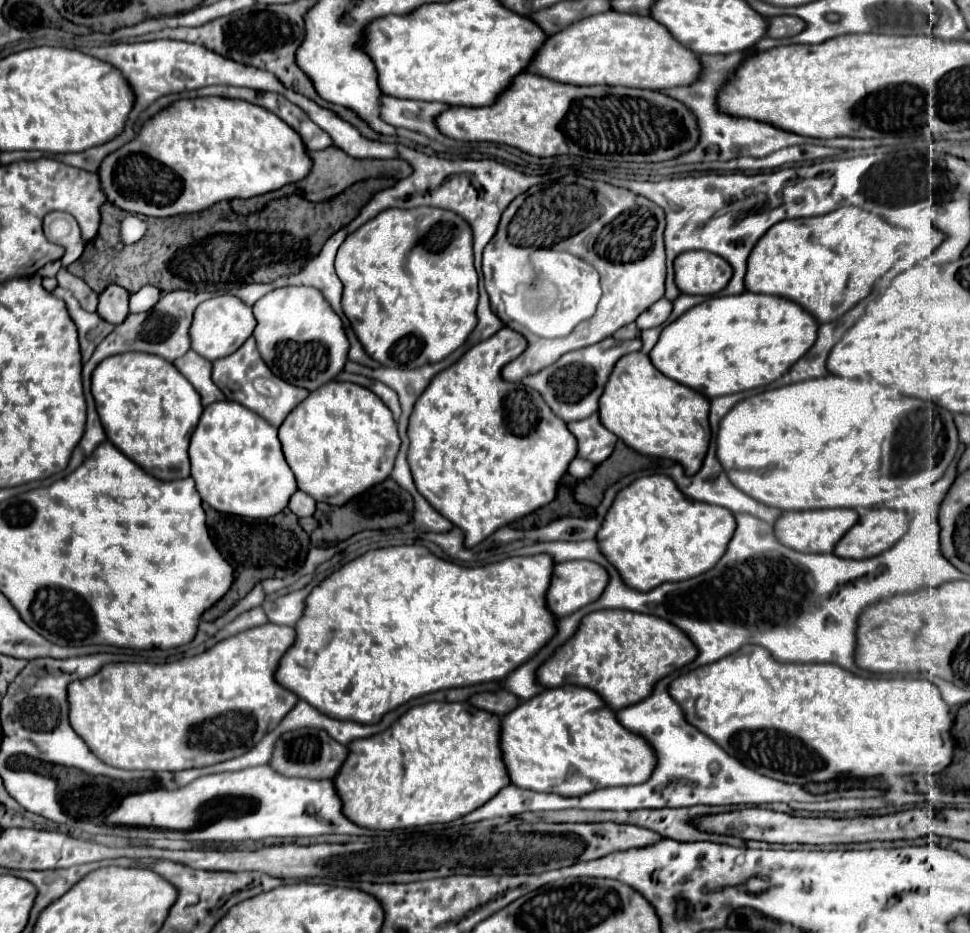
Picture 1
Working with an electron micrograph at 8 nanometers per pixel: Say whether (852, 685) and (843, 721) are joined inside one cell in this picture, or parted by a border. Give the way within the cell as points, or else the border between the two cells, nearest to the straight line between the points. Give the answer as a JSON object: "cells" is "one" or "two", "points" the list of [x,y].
{"cells":"one","points":[[862,707]]}

